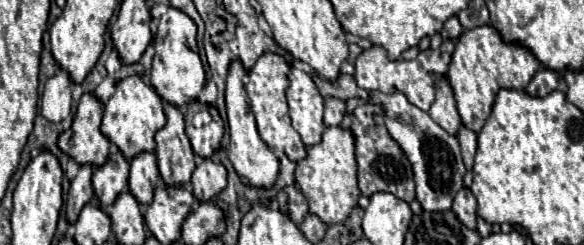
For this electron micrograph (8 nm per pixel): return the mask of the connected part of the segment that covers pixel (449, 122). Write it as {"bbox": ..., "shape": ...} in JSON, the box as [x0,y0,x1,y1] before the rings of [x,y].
{"bbox":[429,78,461,136],"shape":[[[445,78],[437,84],[437,96],[435,96],[435,102],[433,102],[431,110],[429,110],[429,116],[441,128],[445,128],[451,136],[457,136],[459,126],[461,126],[461,118],[459,118],[459,112],[455,108],[451,86],[449,86],[449,82]]]}

